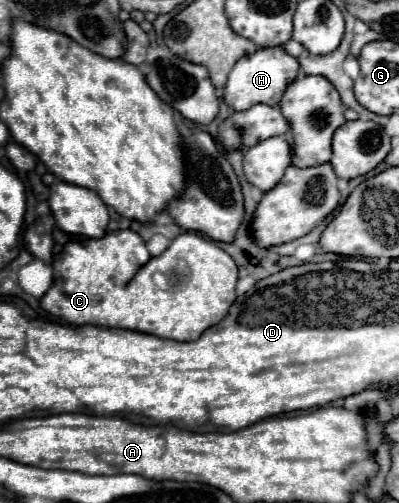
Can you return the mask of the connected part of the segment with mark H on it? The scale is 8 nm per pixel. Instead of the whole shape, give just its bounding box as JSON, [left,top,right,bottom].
[224,47,300,111]

